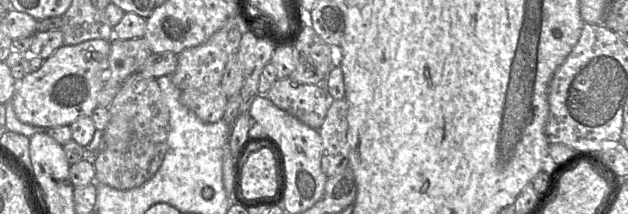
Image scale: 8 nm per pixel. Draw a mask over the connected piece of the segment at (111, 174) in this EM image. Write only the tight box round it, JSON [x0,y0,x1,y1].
[91,72,170,190]

